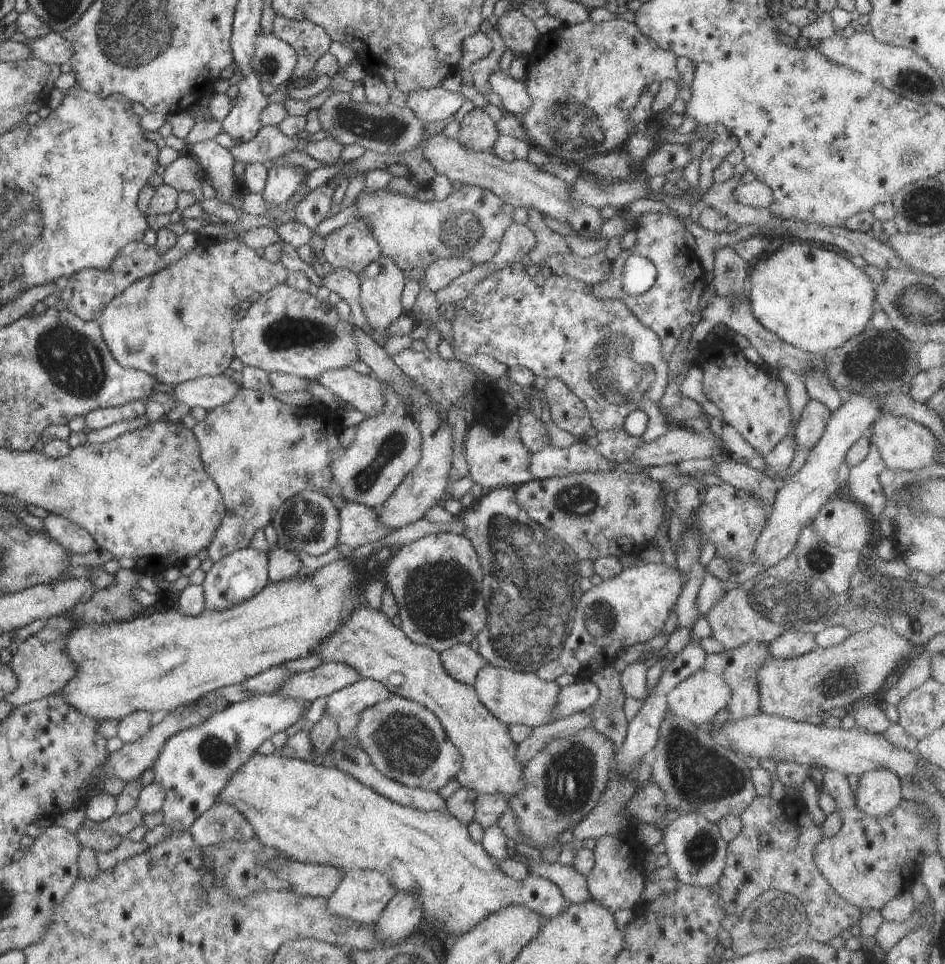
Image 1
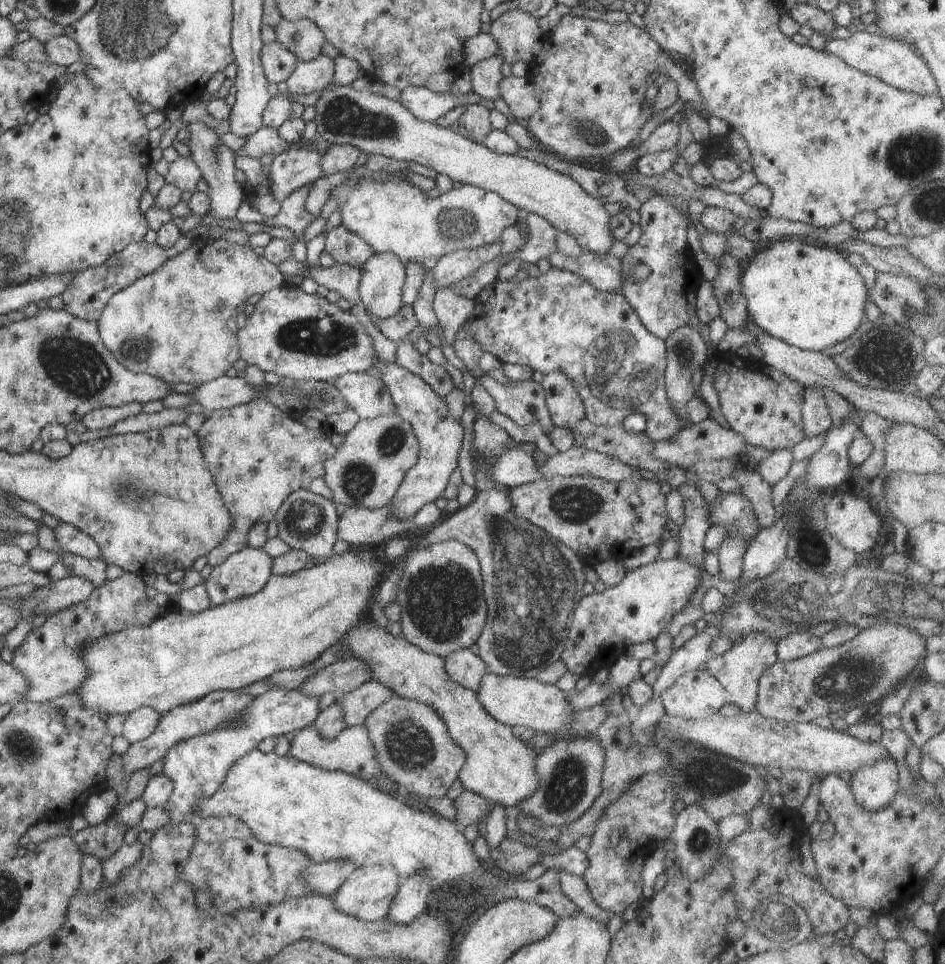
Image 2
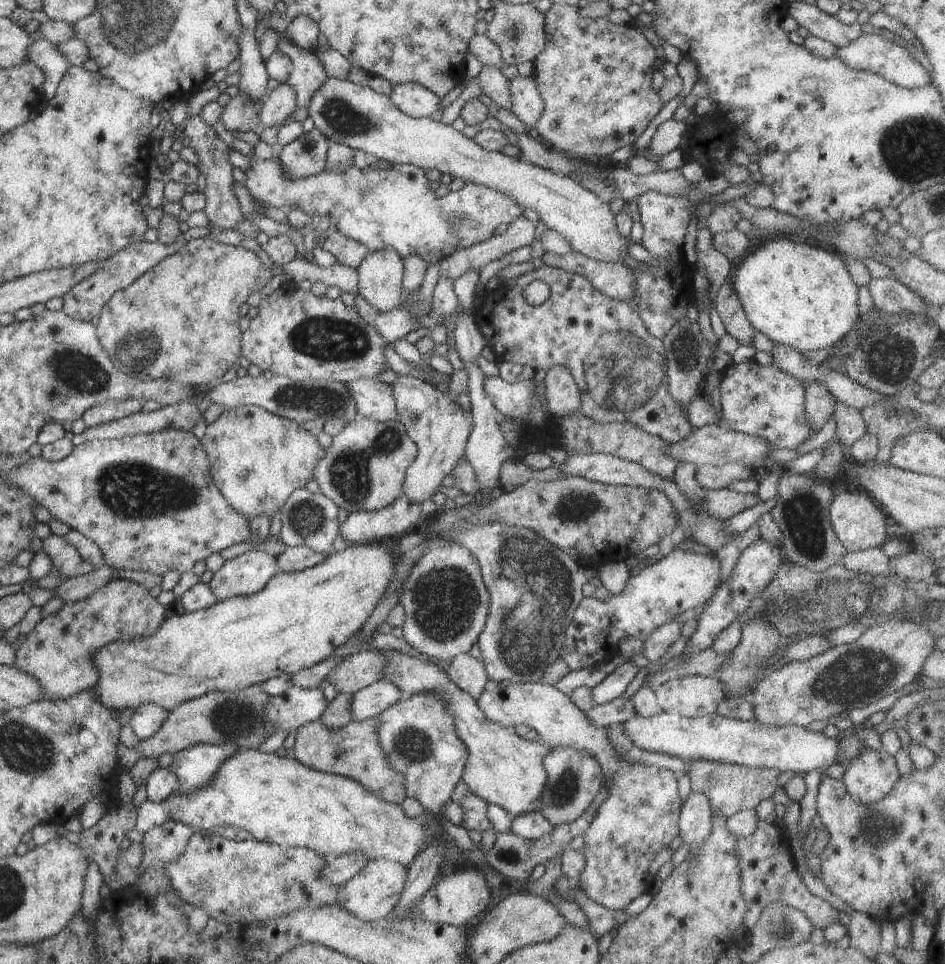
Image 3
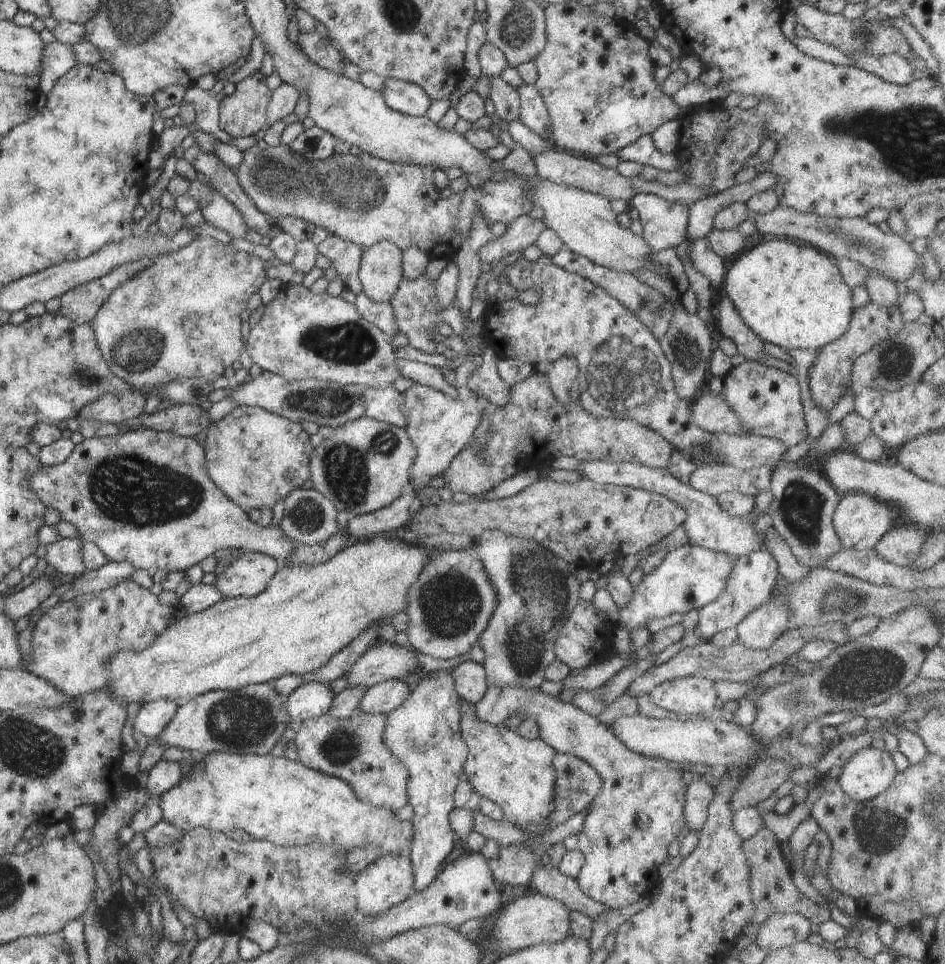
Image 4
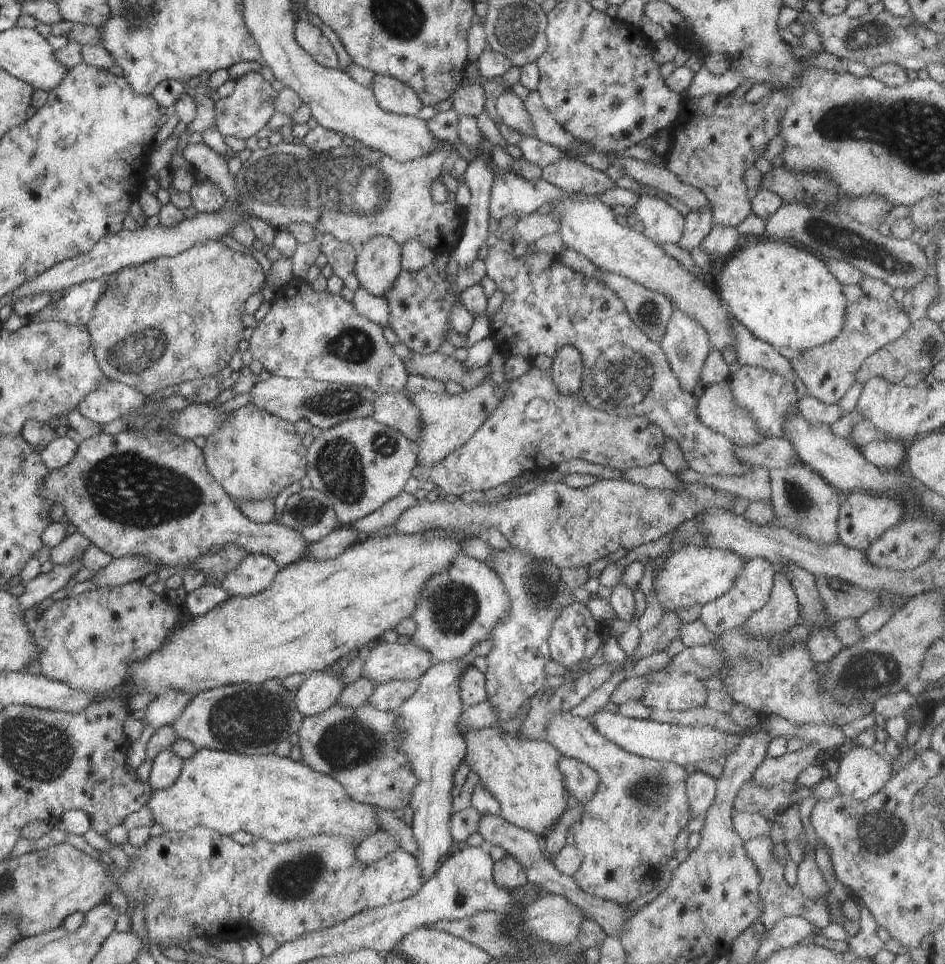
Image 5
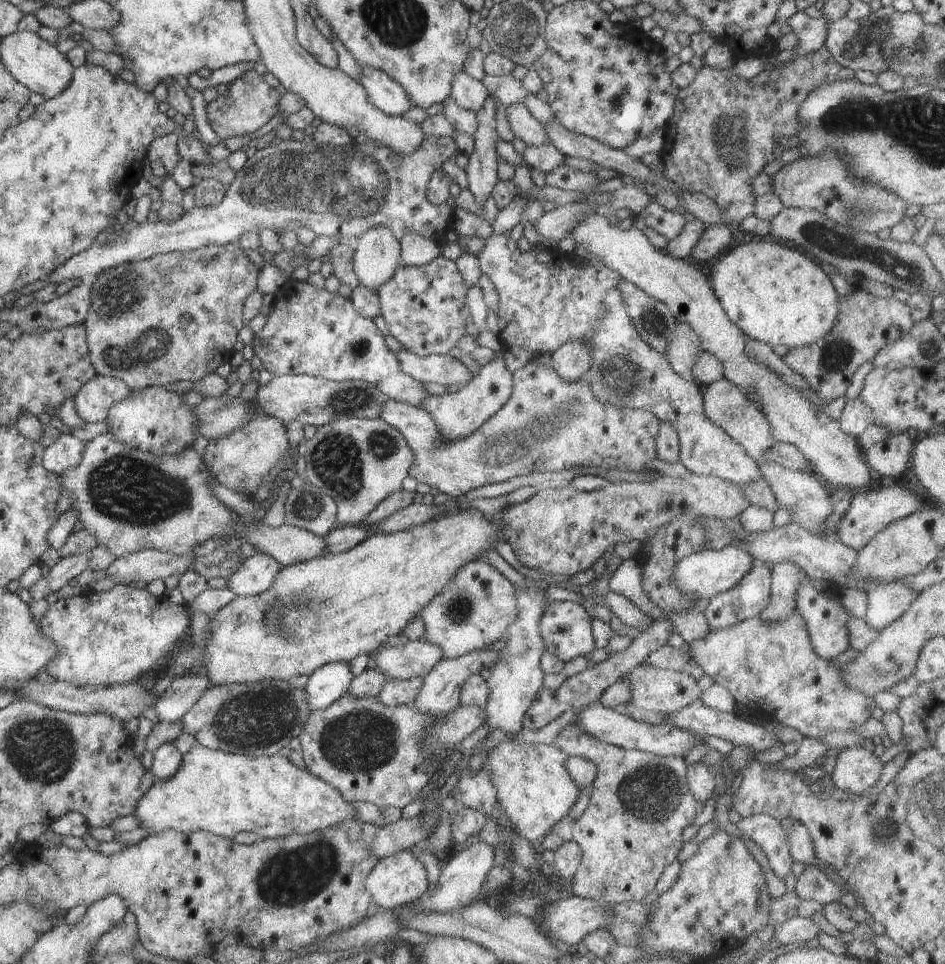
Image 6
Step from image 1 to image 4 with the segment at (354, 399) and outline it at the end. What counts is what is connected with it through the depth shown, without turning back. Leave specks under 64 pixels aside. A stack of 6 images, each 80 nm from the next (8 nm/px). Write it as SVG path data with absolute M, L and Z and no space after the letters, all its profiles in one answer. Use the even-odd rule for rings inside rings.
M393 386L387 389L362 387L365 416L405 429L407 418L403 411L403 394Z

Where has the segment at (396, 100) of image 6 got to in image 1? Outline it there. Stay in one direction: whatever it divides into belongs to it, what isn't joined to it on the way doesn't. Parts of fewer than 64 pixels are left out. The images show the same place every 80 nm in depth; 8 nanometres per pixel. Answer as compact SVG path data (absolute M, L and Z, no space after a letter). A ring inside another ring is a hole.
M434 87L431 89L413 90L407 95L407 107L426 125L430 122L438 122L446 120L450 116L454 116L462 104L468 100L460 91L447 91L443 87Z

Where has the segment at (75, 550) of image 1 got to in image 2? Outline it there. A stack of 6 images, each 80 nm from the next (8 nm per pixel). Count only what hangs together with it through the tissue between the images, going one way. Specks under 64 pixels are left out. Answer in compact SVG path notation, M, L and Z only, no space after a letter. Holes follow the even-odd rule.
M60 522L54 532L64 551L88 560L101 558L101 552L95 540L75 526Z

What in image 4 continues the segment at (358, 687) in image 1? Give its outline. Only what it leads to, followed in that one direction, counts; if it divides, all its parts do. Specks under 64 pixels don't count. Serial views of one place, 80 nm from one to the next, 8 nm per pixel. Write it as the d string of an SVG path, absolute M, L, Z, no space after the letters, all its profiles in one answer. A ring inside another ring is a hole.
M389 680L367 688L362 697L359 709L365 713L384 713L396 710L408 695L413 691L413 687L407 680Z

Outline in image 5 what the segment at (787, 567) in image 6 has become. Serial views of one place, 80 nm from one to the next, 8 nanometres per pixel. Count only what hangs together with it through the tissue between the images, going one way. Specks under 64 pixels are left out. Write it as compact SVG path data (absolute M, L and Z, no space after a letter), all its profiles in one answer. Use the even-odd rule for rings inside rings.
M777 568L769 601L751 614L742 627L751 637L763 637L790 630L796 624L800 624L800 616L794 589L789 578Z

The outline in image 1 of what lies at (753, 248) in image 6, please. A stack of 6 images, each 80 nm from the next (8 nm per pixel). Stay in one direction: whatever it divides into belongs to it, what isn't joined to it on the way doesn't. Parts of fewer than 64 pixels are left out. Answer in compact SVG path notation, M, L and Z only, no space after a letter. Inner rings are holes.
M789 240L768 258L752 265L748 276L750 288L746 294L751 302L751 313L766 330L784 342L803 351L824 356L830 349L837 349L850 338L869 328L873 315L875 285L863 269L834 250L818 244Z

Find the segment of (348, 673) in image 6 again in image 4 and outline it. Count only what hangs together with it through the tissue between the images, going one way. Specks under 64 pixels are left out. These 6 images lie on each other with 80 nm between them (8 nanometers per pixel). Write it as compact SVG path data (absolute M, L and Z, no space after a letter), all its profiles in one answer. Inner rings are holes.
M322 681L303 683L287 697L284 708L295 726L329 712L336 696L329 684Z

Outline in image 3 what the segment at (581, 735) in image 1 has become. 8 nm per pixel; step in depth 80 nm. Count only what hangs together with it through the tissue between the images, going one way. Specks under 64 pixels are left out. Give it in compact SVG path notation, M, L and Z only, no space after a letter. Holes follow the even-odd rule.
M570 747L551 749L543 760L543 767L548 780L536 806L553 827L576 820L603 787L603 774L599 764L583 751Z

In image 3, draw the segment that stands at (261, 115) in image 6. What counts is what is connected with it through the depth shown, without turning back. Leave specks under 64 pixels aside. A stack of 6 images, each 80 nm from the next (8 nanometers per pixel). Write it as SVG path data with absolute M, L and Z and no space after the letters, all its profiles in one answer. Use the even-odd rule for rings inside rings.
M242 91L230 99L223 106L220 120L222 124L232 133L248 132L261 129L261 113L263 102L251 101Z

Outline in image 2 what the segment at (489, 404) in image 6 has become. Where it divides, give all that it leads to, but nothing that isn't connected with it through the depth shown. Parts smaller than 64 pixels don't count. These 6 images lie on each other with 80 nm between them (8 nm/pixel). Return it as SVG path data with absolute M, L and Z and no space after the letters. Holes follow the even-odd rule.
M378 358L374 365L382 369L380 379L384 381L394 401L396 414L410 423L419 442L416 464L408 469L396 496L390 502L393 515L397 519L410 520L428 502L441 504L441 494L448 486L450 475L458 468L458 453L464 438L464 426L461 420L452 416L445 399L436 394L422 378L396 363L384 363Z

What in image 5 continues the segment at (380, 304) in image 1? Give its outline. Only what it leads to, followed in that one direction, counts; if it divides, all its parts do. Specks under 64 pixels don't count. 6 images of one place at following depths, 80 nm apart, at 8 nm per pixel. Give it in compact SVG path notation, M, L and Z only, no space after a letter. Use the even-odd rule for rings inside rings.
M387 236L369 238L357 254L354 272L371 295L384 296L403 269L401 246Z

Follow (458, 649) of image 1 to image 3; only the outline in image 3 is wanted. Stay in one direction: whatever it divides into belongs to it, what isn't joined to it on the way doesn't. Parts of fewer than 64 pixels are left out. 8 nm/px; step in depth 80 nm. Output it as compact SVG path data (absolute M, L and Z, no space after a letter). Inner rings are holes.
M468 653L454 657L450 668L445 673L460 690L470 694L475 701L481 698L489 681L485 664Z

